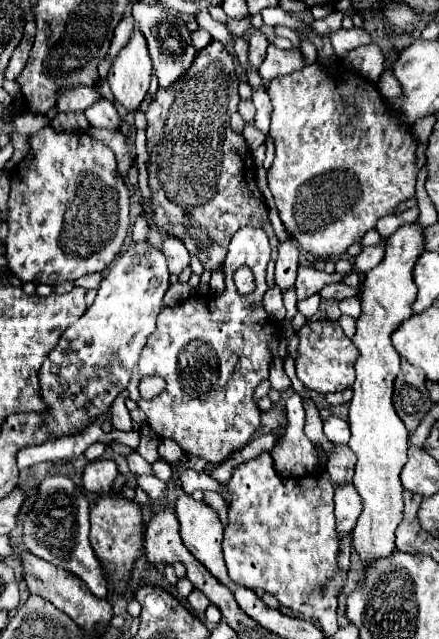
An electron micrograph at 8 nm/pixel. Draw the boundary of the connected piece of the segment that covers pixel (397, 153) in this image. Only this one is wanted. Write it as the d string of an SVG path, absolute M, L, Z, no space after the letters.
M315 62L311 66L305 66L297 72L287 74L287 76L277 76L267 86L267 94L269 94L271 104L273 104L269 136L275 140L275 162L273 162L273 166L267 174L269 188L273 192L275 206L279 210L279 218L283 220L287 232L301 244L303 250L307 250L307 252L311 252L319 258L335 258L339 254L345 254L345 250L351 244L361 242L361 238L369 230L375 228L375 224L381 216L393 214L393 210L399 202L415 196L415 178L417 178L417 140L415 140L411 128L403 128L403 124L399 124L399 120L395 120L395 116L391 116L391 112L387 112L387 100L377 90L377 84L373 84L373 82L365 80L363 76L357 76L355 72L347 70L347 66L337 64L335 68L337 68L337 72L327 72L325 66Z

